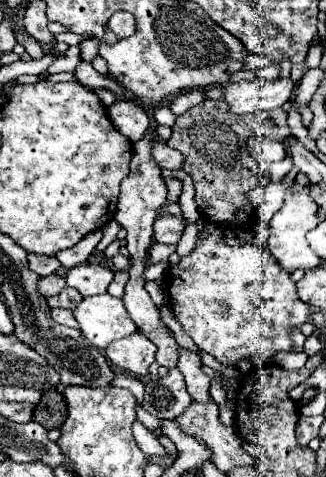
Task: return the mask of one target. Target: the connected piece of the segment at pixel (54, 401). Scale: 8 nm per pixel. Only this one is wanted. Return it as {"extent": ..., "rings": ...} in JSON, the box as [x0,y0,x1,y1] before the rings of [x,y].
{"extent":[32,388,66,430],"rings":[[[52,388],[52,390],[44,392],[44,398],[34,408],[32,420],[44,424],[46,430],[60,428],[64,424],[64,420],[66,420],[66,402],[64,402],[60,390]]]}

